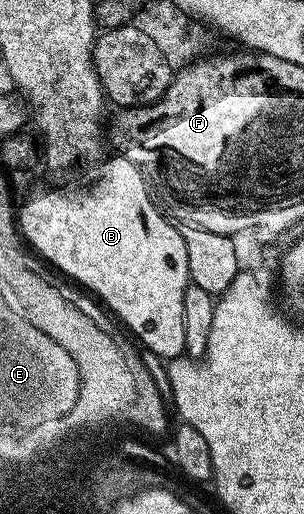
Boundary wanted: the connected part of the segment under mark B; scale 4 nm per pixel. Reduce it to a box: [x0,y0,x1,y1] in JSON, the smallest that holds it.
[17,156,189,359]

